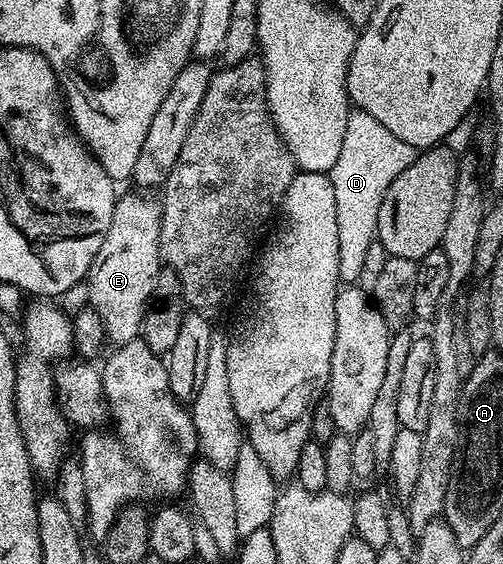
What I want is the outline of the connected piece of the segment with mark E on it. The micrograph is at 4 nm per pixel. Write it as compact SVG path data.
M136 193L140 195L124 195L121 194L116 200L116 208L114 209L114 217L110 221L110 229L104 235L102 245L98 249L98 253L94 257L94 261L90 265L86 276L86 282L90 289L90 305L98 313L98 317L102 317L102 325L108 334L108 343L112 345L119 345L121 343L128 343L131 339L137 338L140 335L140 326L142 325L142 317L148 308L148 302L152 300L154 293L154 281L158 281L158 273L162 269L162 260L160 258L160 205L154 198L147 199L147 194Z

